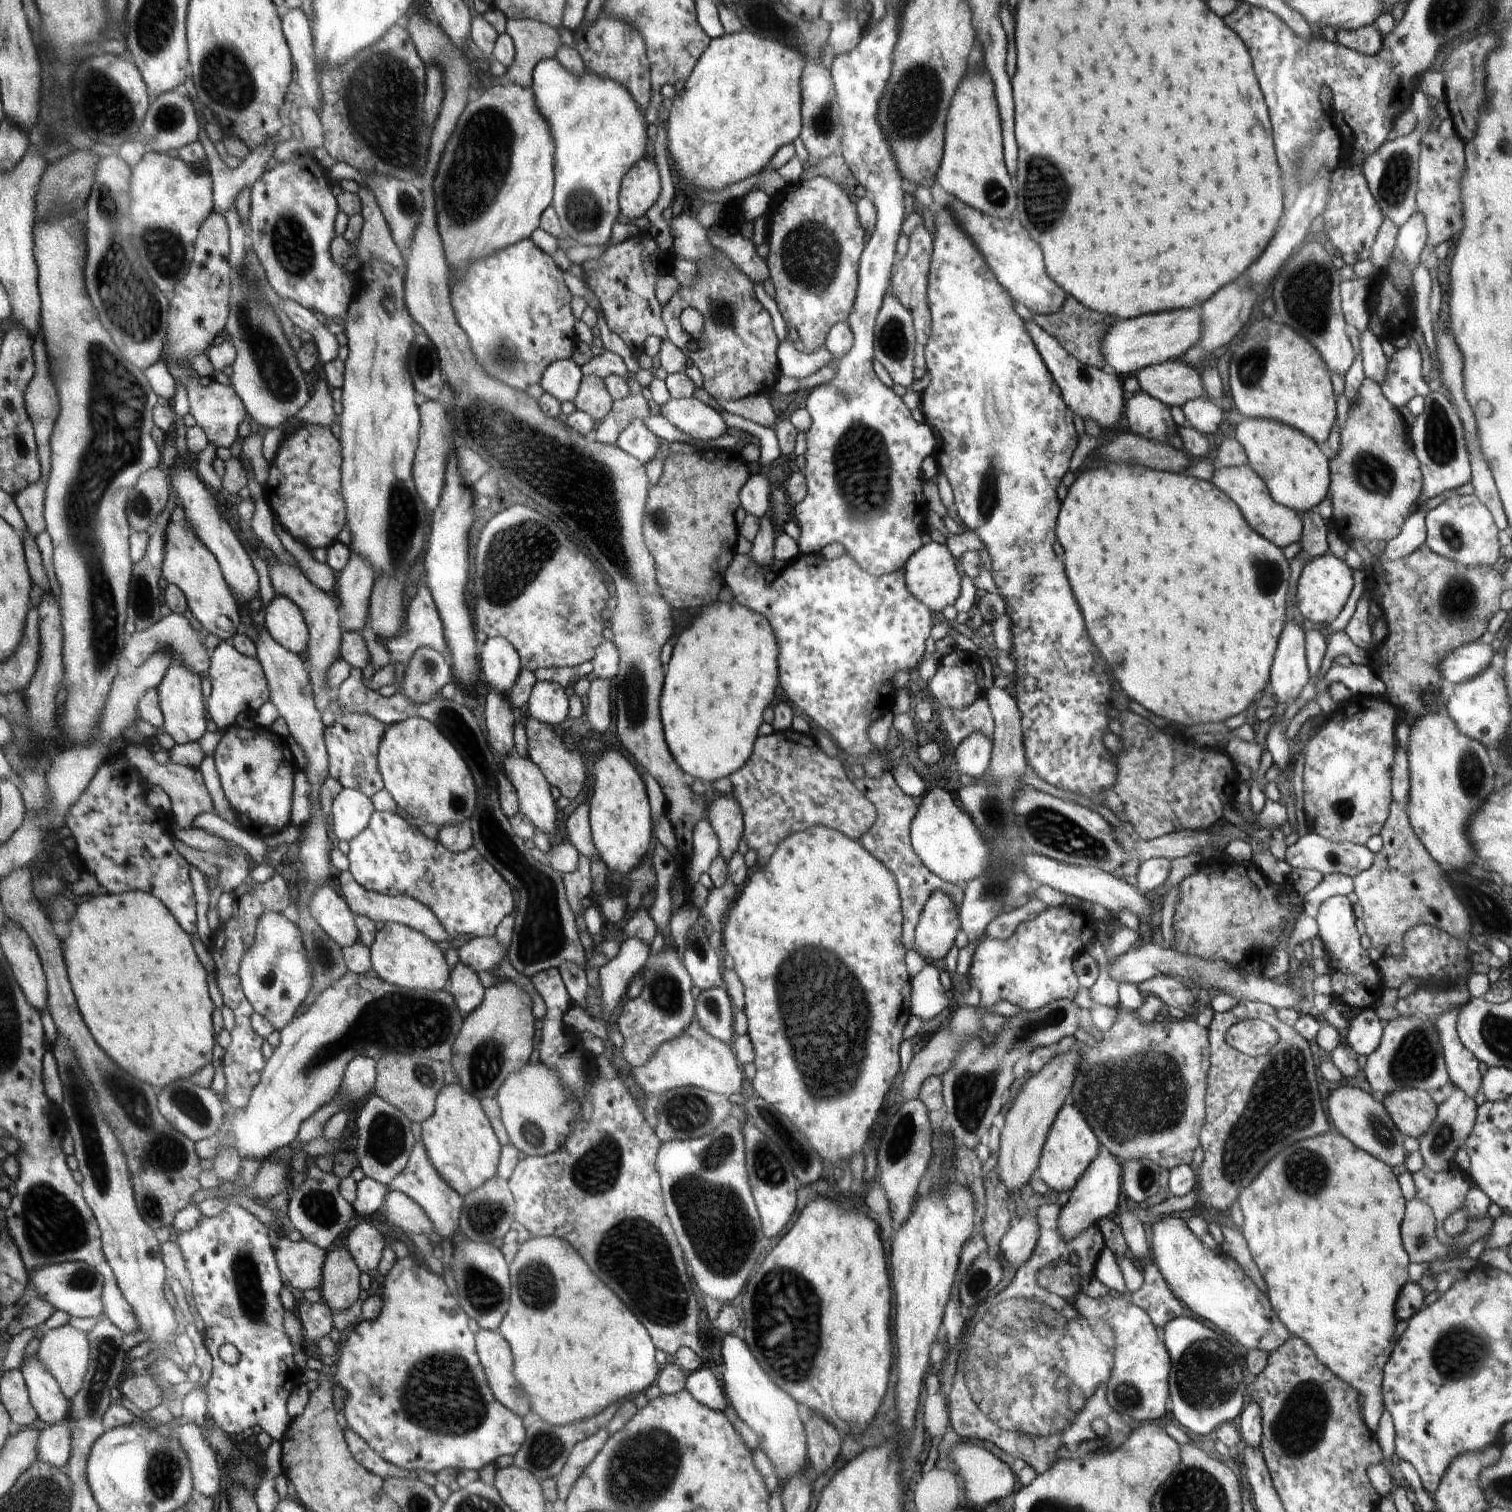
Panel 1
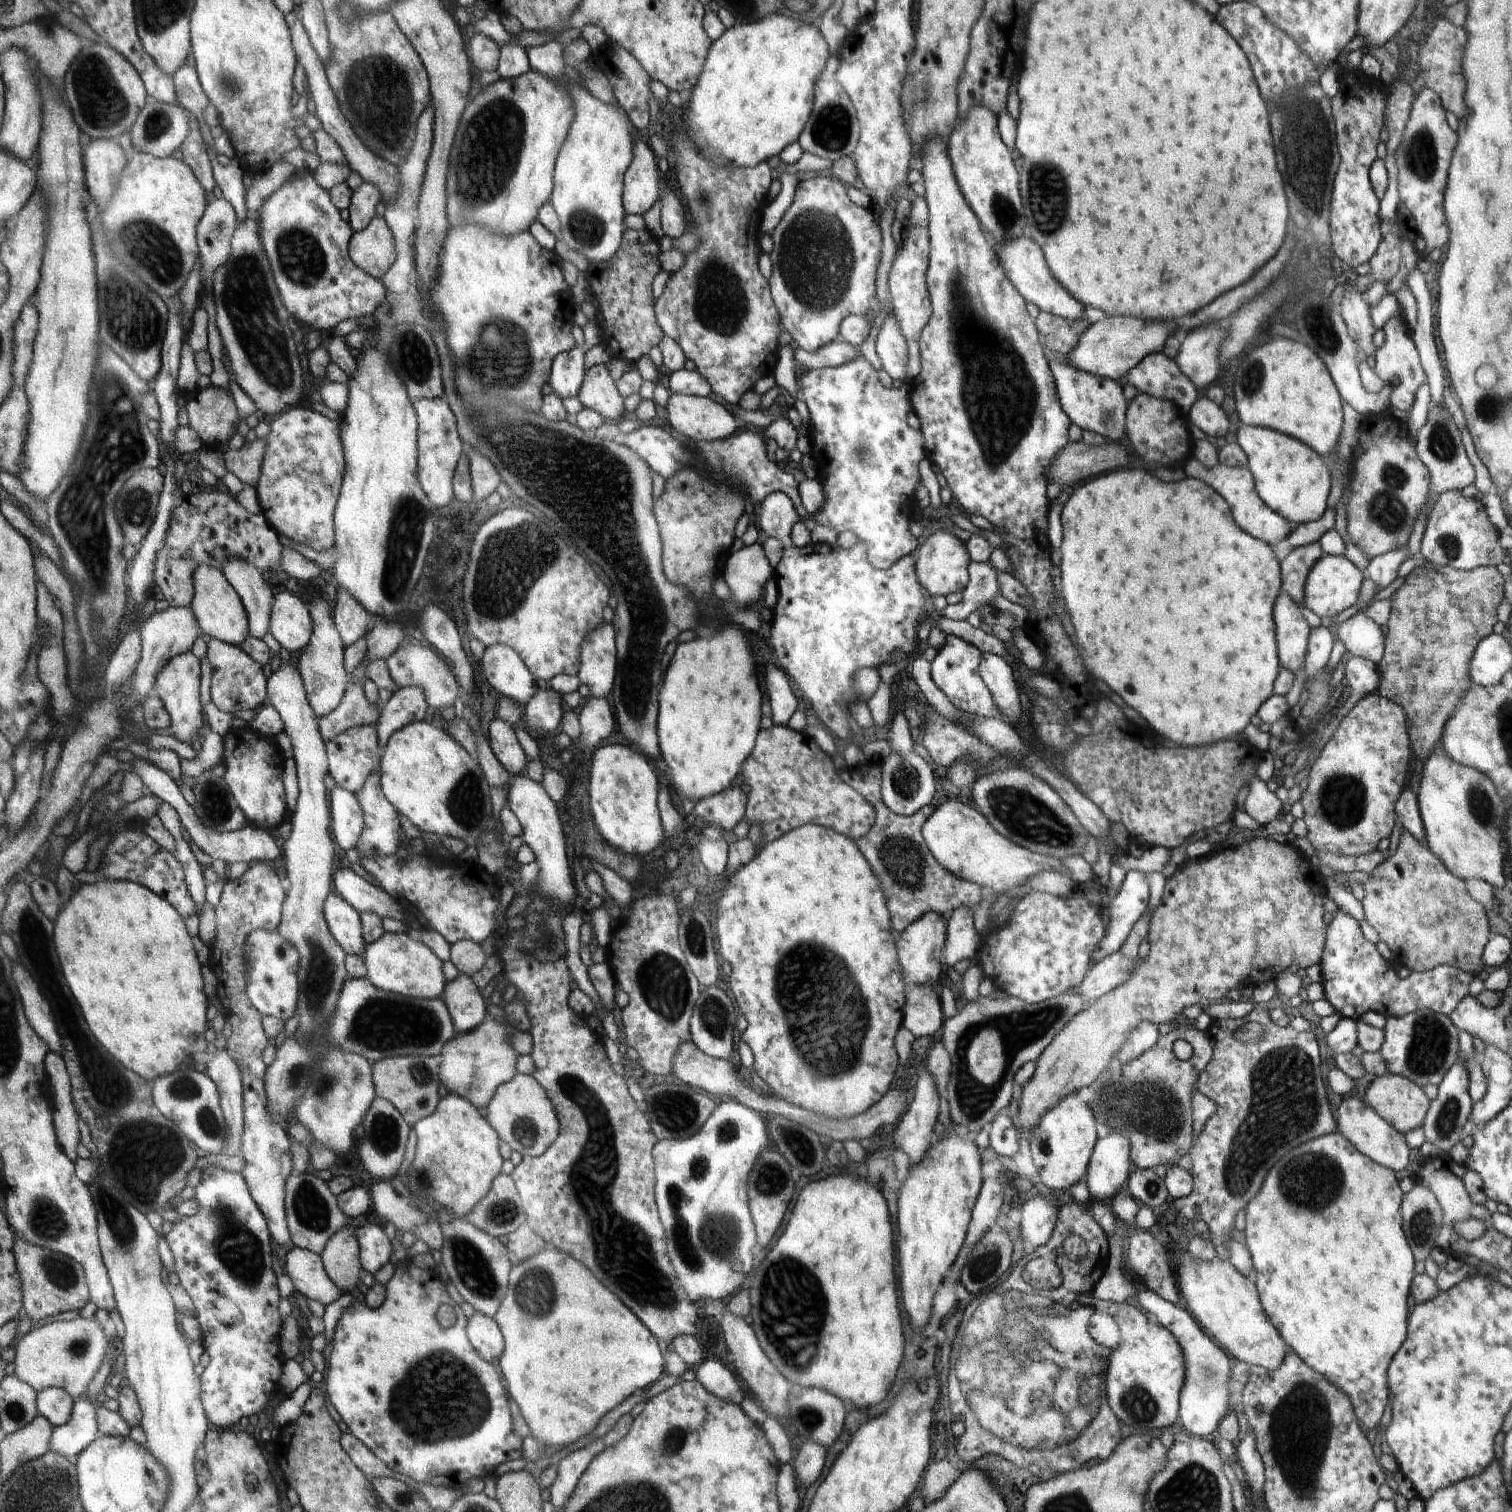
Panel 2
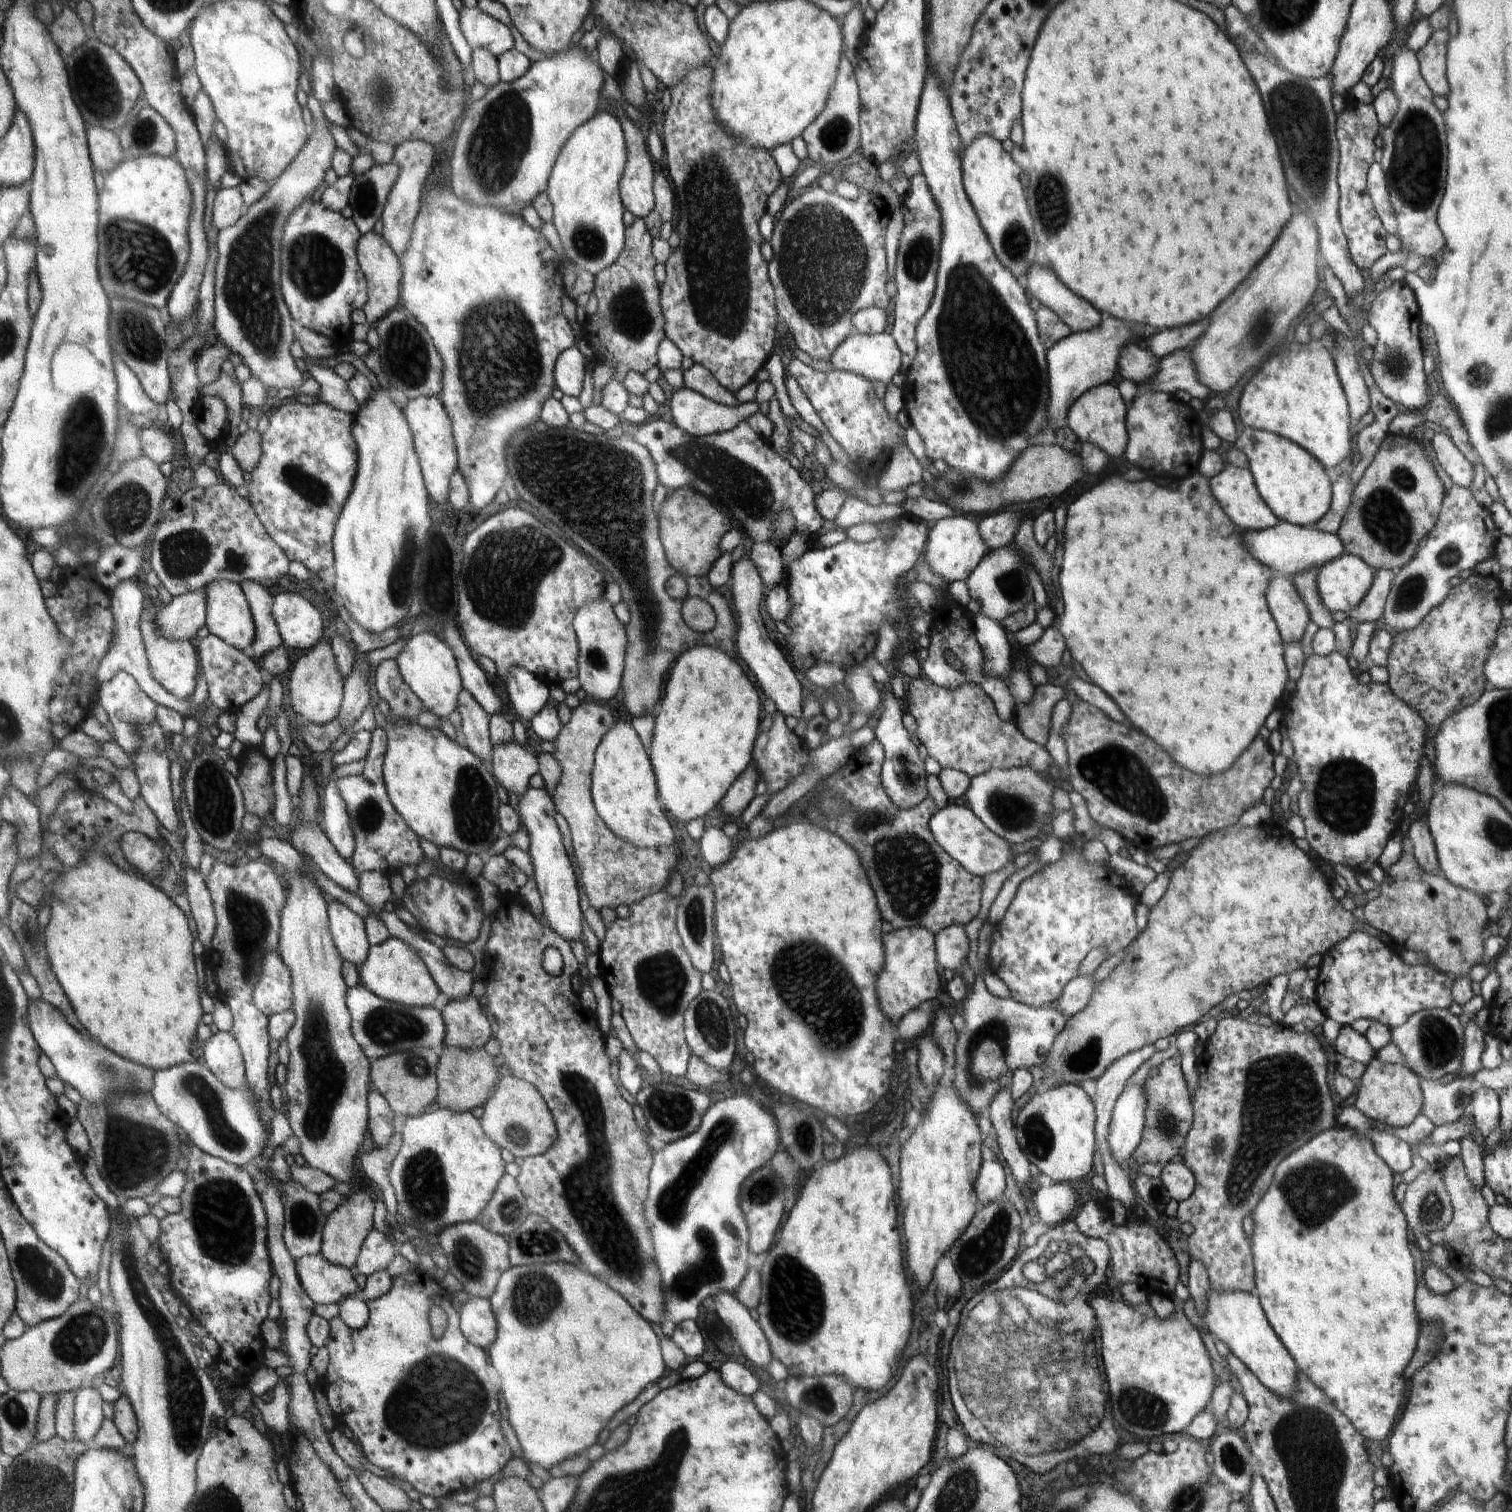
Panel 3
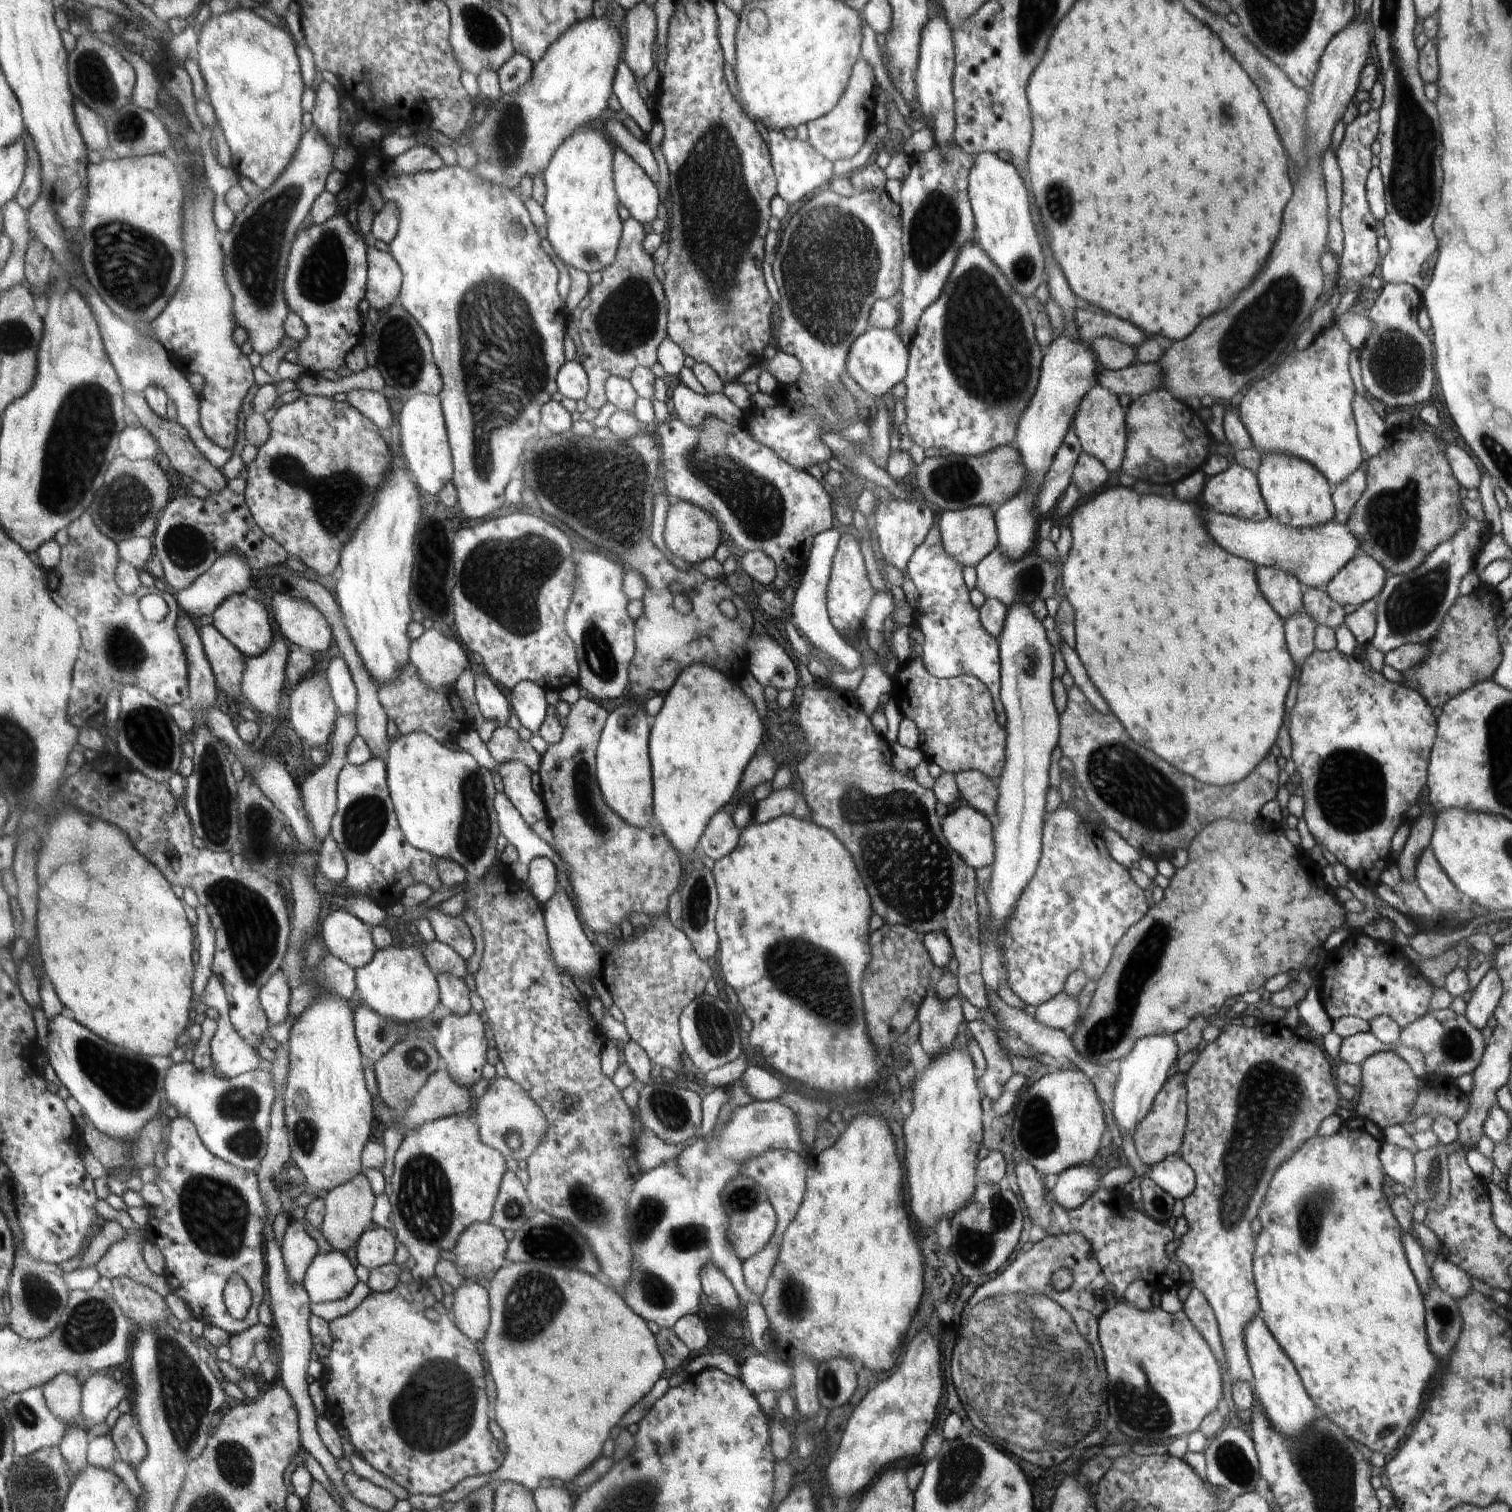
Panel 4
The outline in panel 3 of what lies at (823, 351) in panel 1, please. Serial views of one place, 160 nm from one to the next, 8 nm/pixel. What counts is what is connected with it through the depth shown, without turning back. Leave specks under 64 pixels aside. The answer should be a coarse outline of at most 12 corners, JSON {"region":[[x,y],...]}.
{"region":[[853,332],[828,359],[833,369],[885,386],[904,369],[888,332]]}

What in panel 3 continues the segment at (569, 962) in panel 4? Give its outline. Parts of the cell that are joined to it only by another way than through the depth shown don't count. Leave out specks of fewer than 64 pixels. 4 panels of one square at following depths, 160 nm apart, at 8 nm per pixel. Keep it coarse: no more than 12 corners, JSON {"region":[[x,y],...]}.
{"region":[[546,789],[518,812],[544,916],[568,942],[580,938],[574,870]]}

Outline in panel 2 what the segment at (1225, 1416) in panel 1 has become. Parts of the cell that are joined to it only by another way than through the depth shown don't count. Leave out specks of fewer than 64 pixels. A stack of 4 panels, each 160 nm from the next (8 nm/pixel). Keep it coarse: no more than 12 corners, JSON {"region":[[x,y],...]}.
{"region":[[1134,1296],[1180,1345],[1178,1422],[1206,1438],[1233,1409],[1234,1363],[1188,1309]]}

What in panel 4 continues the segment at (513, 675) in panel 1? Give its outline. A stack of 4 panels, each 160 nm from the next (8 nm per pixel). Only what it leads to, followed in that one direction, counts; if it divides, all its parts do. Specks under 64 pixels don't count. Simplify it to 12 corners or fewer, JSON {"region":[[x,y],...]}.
{"region":[[521,682],[507,694],[532,736],[552,713],[546,691]]}

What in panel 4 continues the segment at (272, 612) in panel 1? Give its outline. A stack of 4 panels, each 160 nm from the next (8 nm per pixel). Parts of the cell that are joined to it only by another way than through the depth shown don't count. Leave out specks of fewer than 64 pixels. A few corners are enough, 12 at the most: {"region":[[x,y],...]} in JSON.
{"region":[[274,593],[282,637],[308,653],[332,642],[329,620],[312,602]]}

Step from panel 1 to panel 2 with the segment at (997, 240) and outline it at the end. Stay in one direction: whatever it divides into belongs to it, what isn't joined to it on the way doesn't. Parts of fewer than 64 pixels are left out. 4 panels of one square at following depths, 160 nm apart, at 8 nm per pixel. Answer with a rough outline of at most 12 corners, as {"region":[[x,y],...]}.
{"region":[[1022,235],[998,245],[1009,281],[1040,311],[1065,319],[1085,306]]}

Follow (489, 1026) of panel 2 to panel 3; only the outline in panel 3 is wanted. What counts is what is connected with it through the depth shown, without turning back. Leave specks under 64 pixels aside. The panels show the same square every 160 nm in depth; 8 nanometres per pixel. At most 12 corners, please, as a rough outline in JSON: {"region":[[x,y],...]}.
{"region":[[444,1046],[438,1104],[480,1111],[500,1074],[484,1048]]}

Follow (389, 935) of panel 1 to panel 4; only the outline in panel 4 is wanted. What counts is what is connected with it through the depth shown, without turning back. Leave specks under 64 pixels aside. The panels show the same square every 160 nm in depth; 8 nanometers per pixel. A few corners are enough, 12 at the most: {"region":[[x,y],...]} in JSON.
{"region":[[416,944],[355,969],[360,1004],[382,1018],[427,1020],[437,976]]}

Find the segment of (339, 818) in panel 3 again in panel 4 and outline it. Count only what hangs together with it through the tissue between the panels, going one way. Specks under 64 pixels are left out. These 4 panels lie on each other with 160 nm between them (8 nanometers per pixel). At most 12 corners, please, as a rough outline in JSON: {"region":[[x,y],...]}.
{"region":[[328,834],[319,850],[317,871],[336,886],[347,876],[338,844]]}

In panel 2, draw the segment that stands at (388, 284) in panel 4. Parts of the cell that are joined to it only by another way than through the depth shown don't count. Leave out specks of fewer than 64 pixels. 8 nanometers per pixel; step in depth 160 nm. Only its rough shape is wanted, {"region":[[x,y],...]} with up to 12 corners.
{"region":[[375,214],[354,231],[349,255],[381,280],[396,258],[395,240]]}

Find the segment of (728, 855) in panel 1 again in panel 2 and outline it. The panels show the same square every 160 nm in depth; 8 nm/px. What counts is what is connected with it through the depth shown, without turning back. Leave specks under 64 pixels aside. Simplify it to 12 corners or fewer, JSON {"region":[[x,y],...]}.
{"region":[[721,790],[695,804],[692,814],[726,835],[745,817],[747,794]]}

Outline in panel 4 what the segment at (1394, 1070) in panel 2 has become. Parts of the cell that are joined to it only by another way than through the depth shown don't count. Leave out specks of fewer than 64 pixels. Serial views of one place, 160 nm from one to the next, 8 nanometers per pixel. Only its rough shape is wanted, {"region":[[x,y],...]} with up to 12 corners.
{"region":[[1450,1008],[1428,1011],[1403,1028],[1428,1076],[1473,1073],[1483,1034]]}

